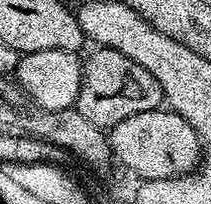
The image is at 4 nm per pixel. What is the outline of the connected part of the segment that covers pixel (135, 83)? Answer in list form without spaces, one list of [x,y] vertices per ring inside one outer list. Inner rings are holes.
[[[98,47],[90,56],[85,56],[76,110],[84,113],[92,125],[109,129],[124,121],[124,117],[157,111],[163,103],[160,81],[156,81],[156,77],[152,77],[144,65],[136,65],[136,61],[111,47]]]

